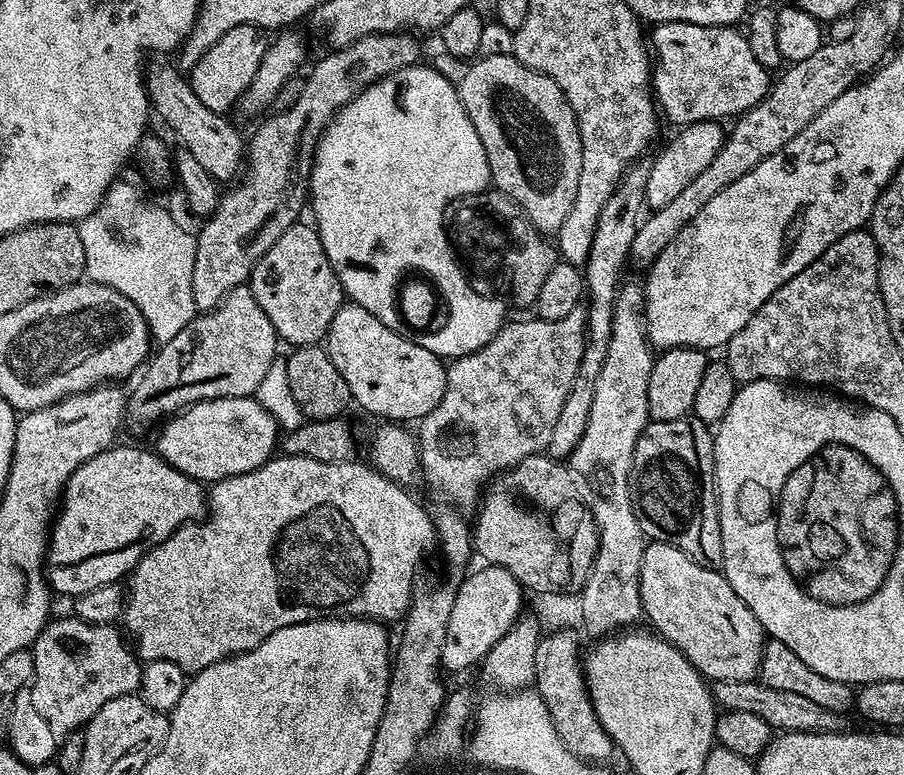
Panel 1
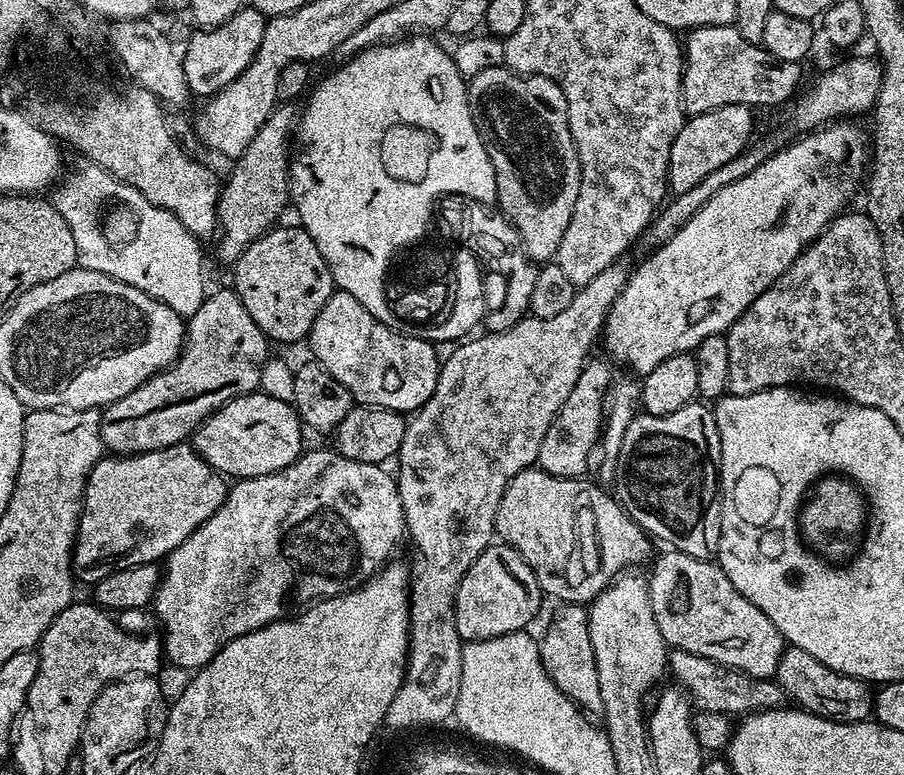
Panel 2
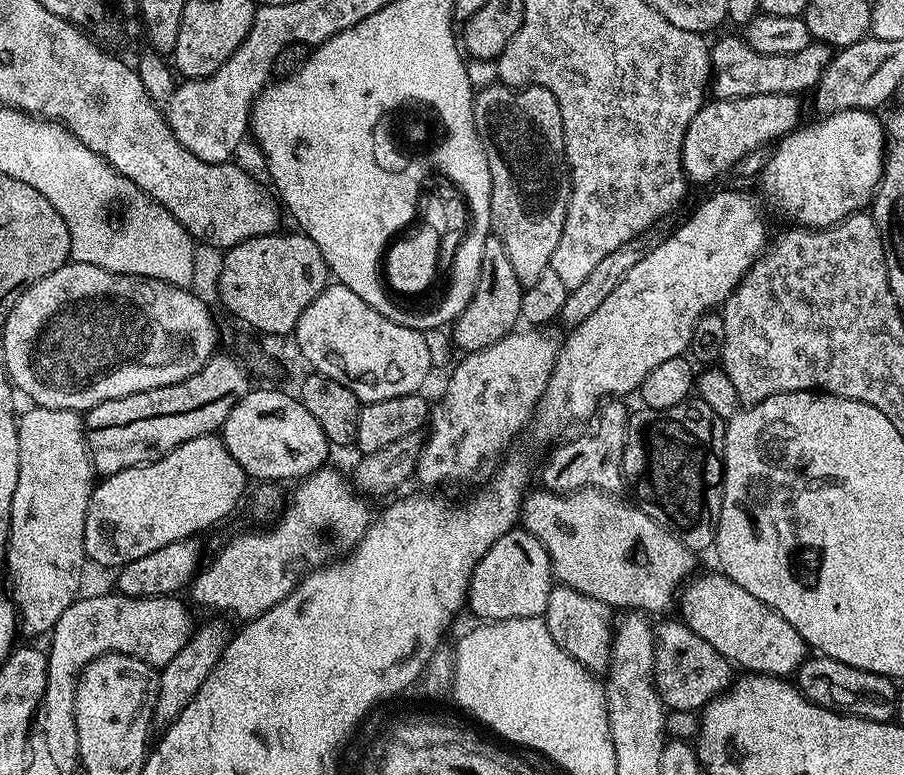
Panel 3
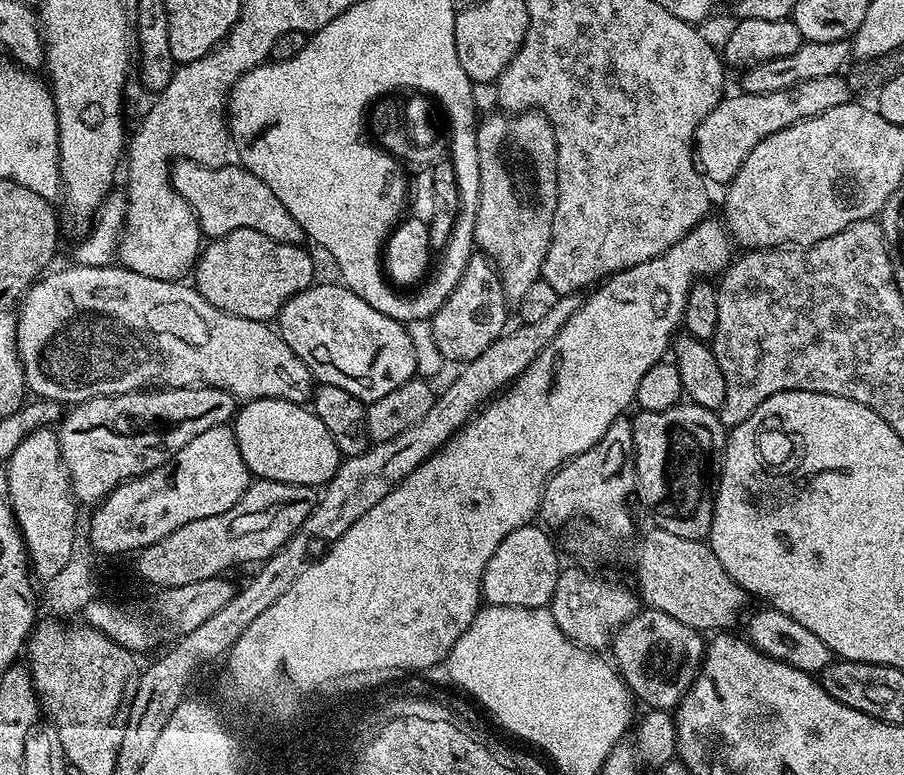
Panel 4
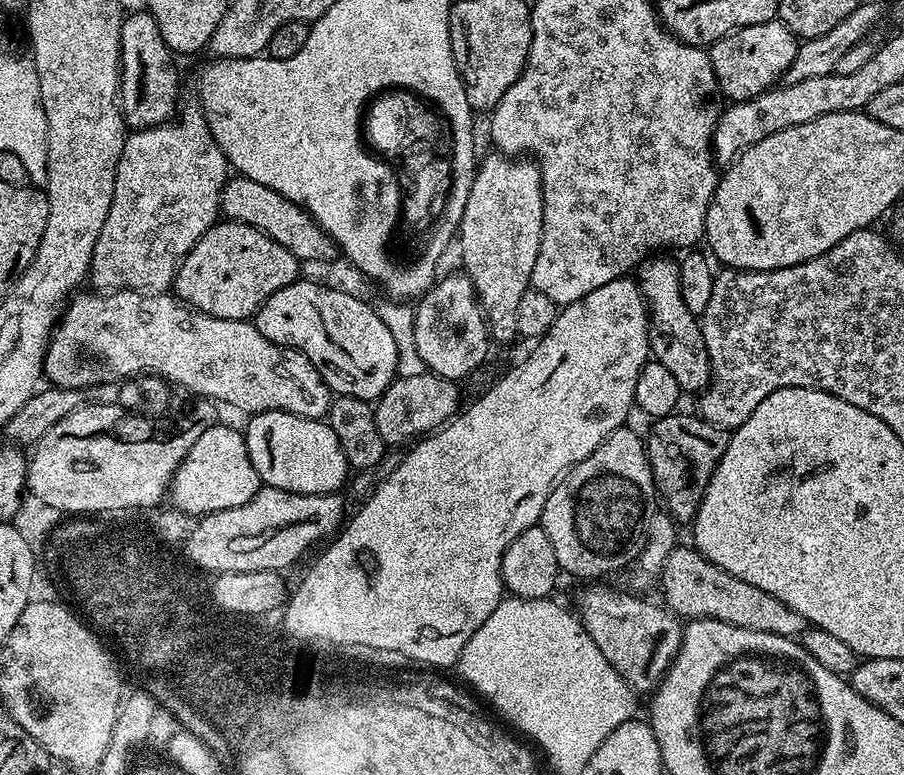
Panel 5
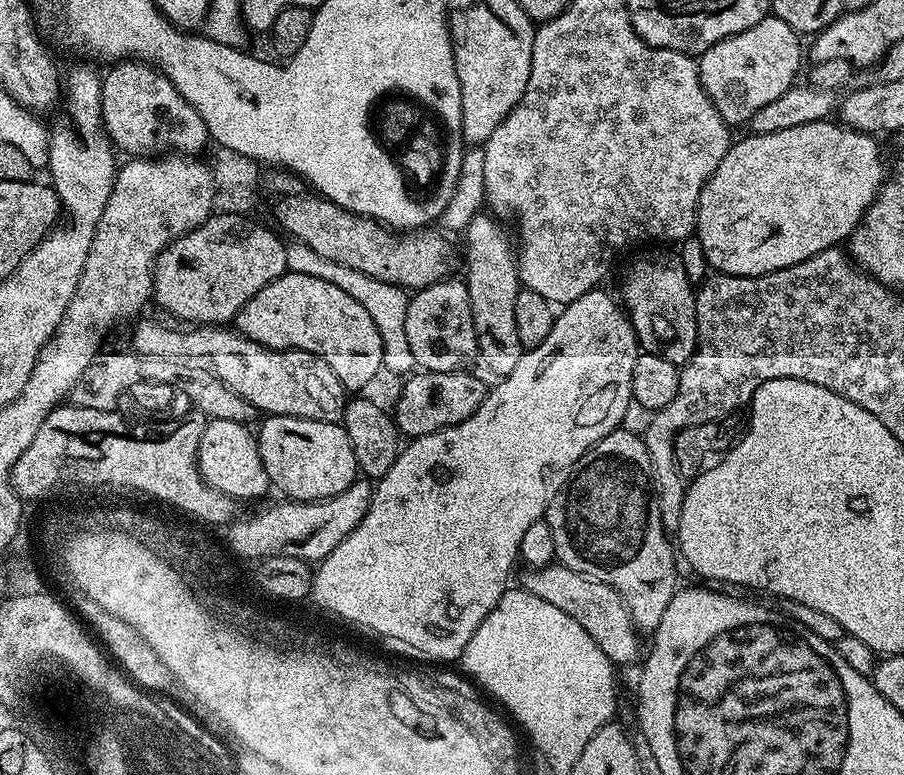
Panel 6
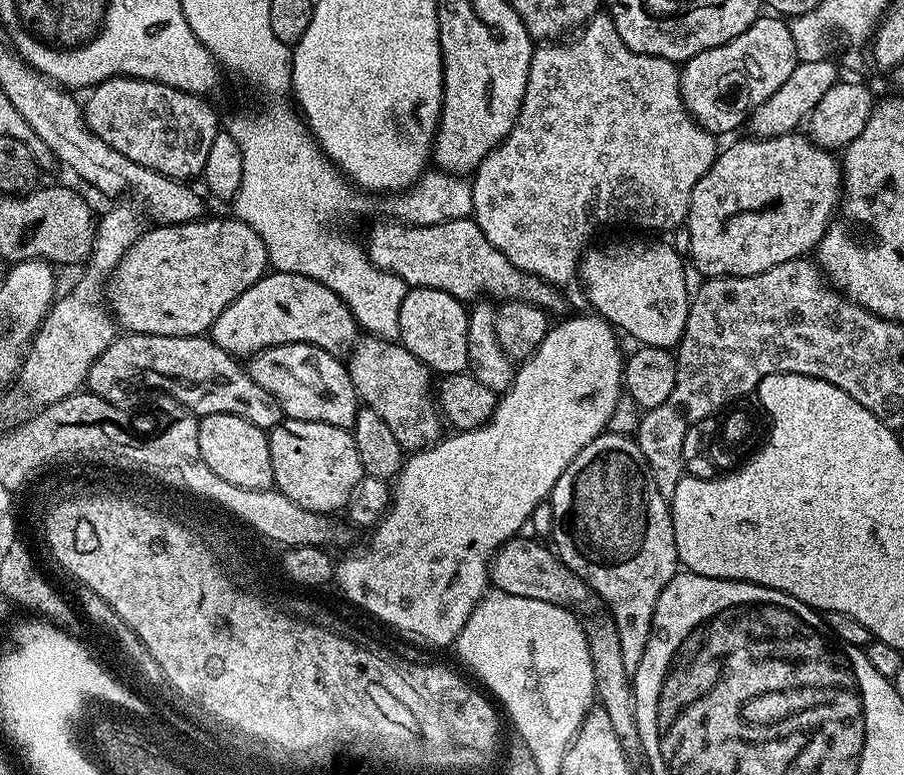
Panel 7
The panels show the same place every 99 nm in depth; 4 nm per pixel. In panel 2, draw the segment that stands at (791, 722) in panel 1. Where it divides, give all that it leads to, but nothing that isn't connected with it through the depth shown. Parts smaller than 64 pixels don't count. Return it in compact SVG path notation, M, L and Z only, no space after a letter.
M679 650L670 656L670 676L675 683L694 701L699 711L714 711L731 718L740 718L750 712L764 712L767 708L779 708L786 697L775 679L755 680L739 672L737 668L723 668L710 658Z

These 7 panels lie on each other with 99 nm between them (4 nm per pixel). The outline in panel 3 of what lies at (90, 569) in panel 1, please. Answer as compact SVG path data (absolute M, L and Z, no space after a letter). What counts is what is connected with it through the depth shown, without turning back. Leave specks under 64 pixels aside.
M216 434L190 438L190 442L182 442L182 446L178 446L173 452L167 452L160 460L151 460L148 464L139 464L137 468L127 468L118 474L110 474L109 476L103 477L103 479L93 487L92 497L88 500L86 526L84 527L85 557L93 564L121 569L125 564L134 562L135 559L143 558L153 553L154 550L158 550L159 547L169 546L170 543L178 542L188 537L195 537L197 534L200 534L196 532L204 532L207 528L214 527L219 520L226 519L227 516L235 510L236 503L244 496L244 480L246 481L246 474L242 470L242 466L238 466L238 462L234 462L234 458L230 452L226 450L223 439Z

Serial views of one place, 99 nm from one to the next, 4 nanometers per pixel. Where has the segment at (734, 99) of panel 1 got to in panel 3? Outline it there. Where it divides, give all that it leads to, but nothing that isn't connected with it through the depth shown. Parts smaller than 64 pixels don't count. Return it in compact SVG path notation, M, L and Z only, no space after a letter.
M724 36L717 44L711 45L712 74L710 92L717 100L746 98L758 94L797 94L811 93L823 76L834 55L829 45L813 42L806 50L790 54L762 54L751 48L747 39L736 36Z

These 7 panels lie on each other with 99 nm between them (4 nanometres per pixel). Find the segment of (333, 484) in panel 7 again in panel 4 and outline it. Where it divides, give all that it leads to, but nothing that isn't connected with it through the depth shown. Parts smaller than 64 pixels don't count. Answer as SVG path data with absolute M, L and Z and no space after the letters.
M278 398L247 401L235 413L234 431L238 442L238 450L242 450L242 458L246 462L249 473L259 479L274 479L282 483L324 486L334 478L334 474L338 471L342 461L338 446L334 446L334 438L330 438L330 430L326 430L326 426L322 426L322 418L318 418L311 407L304 404L286 402Z

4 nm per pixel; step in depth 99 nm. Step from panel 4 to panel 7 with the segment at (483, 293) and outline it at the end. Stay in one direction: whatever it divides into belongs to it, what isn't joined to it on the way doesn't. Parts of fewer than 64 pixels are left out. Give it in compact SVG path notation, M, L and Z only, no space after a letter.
M409 288L406 298L402 298L402 310L398 310L399 343L403 344L406 350L410 350L410 354L414 354L414 358L421 360L433 373L467 373L469 371L466 350L468 313L465 301L454 298L442 290Z

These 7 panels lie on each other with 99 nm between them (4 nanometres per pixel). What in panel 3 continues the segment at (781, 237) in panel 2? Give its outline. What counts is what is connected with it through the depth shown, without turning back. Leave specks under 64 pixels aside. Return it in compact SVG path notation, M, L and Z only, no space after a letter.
M716 192L709 200L704 200L700 204L700 209L677 230L673 236L668 236L660 245L651 247L650 251L638 264L630 270L628 276L624 276L618 286L614 288L606 300L598 306L598 310L586 318L580 325L573 327L568 332L569 336L563 340L562 345L556 353L556 365L550 374L550 382L546 386L546 390L542 394L540 404L536 408L534 417L534 429L536 428L536 436L540 440L555 441L559 432L567 430L571 424L576 424L579 420L584 420L587 416L595 417L598 409L605 398L624 398L627 392L635 393L639 389L641 382L646 378L646 374L650 374L650 370L654 370L654 366L658 366L662 362L667 362L669 358L685 355L692 347L692 335L694 334L694 326L705 312L709 310L719 309L726 301L728 296L742 282L742 278L752 268L754 261L759 260L769 247L768 240L768 224L764 221L764 212L747 196L744 192Z

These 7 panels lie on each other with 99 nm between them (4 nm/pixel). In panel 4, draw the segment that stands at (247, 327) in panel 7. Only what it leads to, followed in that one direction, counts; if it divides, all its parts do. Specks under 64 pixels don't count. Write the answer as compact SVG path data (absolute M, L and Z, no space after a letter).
M313 283L282 306L278 317L280 337L302 358L320 384L342 386L358 399L371 402L398 390L416 376L414 346L407 327L386 314L378 314L374 306L362 302L343 283Z

